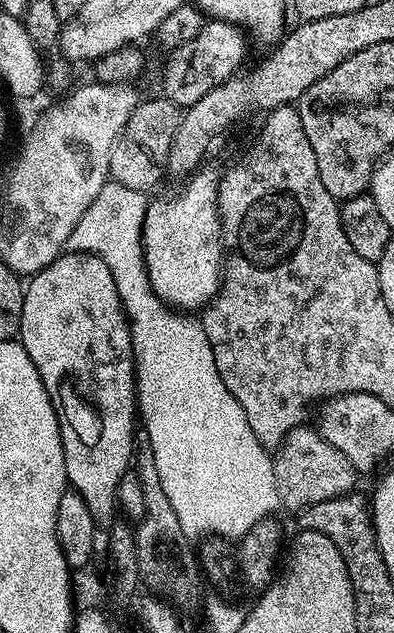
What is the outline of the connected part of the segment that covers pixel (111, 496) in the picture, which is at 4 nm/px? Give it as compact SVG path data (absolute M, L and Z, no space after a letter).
M63 251L47 268L29 277L22 293L20 343L36 366L58 415L58 429L64 446L69 487L81 496L93 517L95 553L109 551L110 532L115 521L106 516L116 512L118 484L132 464L136 452L136 373L130 321L122 309L112 270L93 252Z

